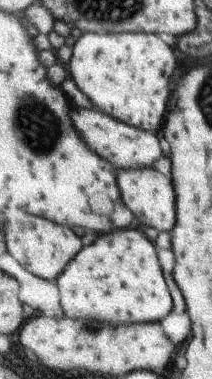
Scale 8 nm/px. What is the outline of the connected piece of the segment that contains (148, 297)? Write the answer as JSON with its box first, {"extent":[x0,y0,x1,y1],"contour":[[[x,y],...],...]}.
{"extent":[58,228,173,325],"contour":[[[133,228],[100,235],[93,244],[84,246],[80,254],[63,271],[58,279],[58,285],[64,313],[74,319],[89,319],[112,325],[154,323],[169,316],[173,310],[173,296],[165,282],[165,272],[159,262],[157,248],[147,235]]]}

